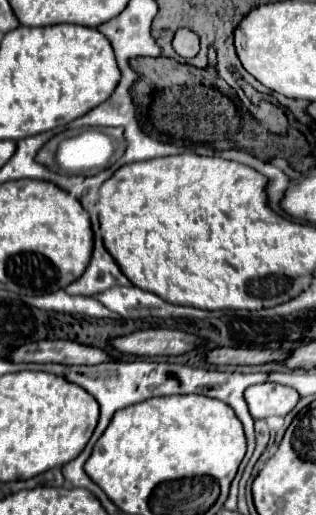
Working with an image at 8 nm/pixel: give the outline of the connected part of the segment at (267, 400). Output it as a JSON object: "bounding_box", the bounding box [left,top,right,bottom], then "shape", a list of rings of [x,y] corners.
{"bounding_box":[244,384,300,418],"shape":[[[254,384],[244,392],[244,400],[252,418],[268,418],[268,416],[286,416],[296,402],[300,400],[298,392],[290,386],[282,384]]]}

